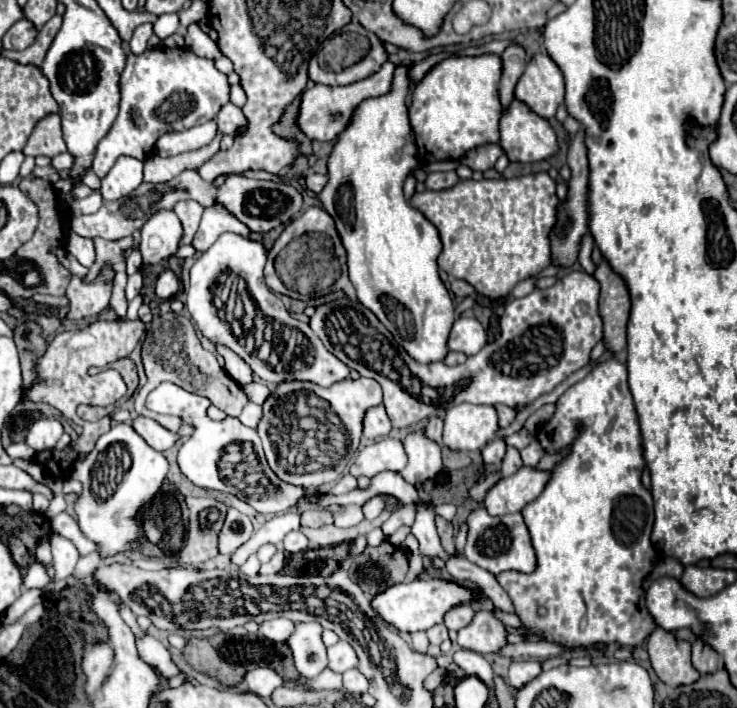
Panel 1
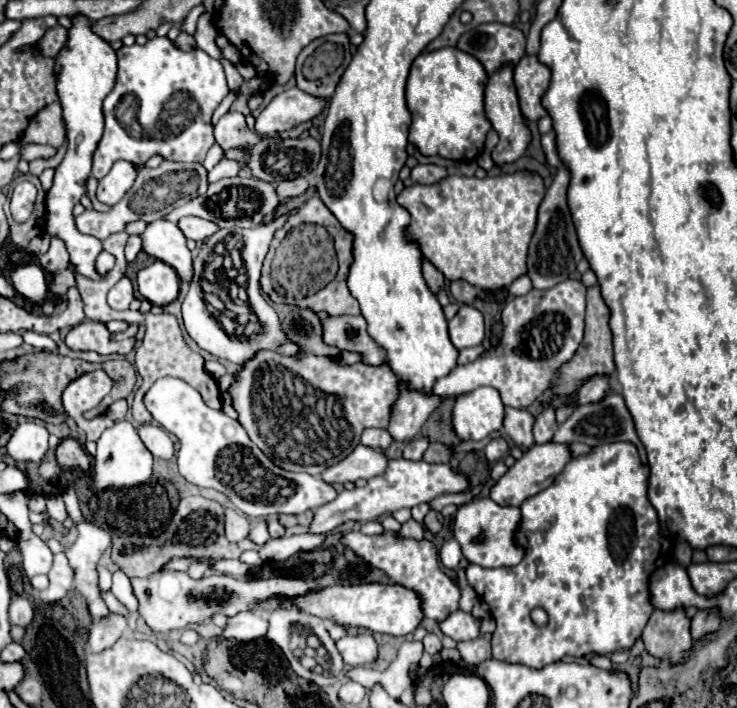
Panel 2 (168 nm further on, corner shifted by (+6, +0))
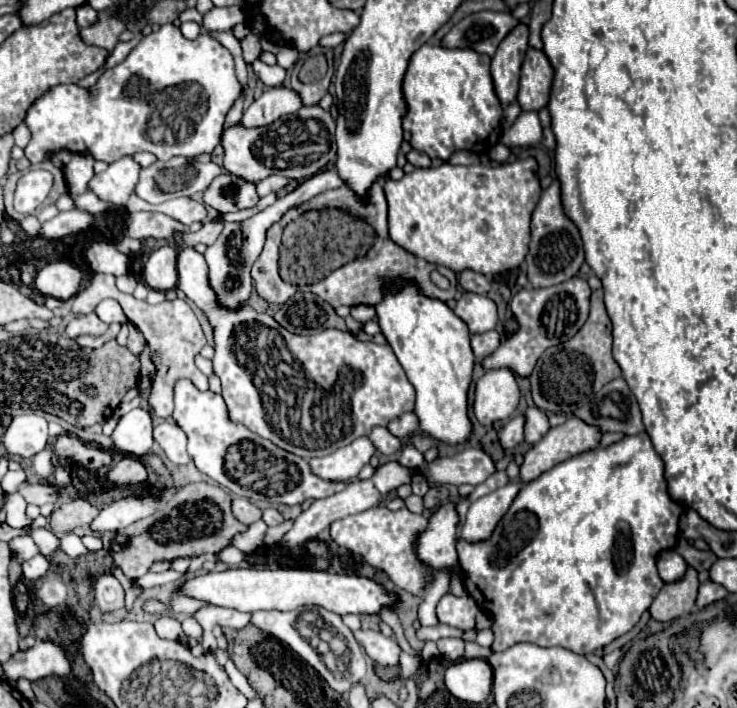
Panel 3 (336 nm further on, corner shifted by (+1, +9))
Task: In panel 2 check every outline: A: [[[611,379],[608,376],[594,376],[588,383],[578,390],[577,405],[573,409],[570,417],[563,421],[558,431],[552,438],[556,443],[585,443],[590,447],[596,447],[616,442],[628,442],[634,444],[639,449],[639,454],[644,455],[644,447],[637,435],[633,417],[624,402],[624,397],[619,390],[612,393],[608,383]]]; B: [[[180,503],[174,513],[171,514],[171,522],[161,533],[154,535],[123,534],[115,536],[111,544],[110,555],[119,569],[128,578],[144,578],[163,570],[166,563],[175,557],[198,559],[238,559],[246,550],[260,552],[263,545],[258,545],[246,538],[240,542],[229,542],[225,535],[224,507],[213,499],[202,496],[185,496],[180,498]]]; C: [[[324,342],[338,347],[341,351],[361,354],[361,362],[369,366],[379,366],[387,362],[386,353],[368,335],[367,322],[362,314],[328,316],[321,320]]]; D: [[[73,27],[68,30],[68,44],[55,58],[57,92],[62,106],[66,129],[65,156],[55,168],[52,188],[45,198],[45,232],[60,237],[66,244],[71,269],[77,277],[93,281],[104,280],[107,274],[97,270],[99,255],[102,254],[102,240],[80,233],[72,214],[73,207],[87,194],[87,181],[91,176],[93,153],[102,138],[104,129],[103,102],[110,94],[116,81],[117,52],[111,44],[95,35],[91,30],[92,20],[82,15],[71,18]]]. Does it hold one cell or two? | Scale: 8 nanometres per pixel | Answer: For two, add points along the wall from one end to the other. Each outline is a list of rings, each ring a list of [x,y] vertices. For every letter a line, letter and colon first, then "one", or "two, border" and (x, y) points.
A: two, border (610, 390), (598, 400), (577, 404)
B: one
C: one
D: one

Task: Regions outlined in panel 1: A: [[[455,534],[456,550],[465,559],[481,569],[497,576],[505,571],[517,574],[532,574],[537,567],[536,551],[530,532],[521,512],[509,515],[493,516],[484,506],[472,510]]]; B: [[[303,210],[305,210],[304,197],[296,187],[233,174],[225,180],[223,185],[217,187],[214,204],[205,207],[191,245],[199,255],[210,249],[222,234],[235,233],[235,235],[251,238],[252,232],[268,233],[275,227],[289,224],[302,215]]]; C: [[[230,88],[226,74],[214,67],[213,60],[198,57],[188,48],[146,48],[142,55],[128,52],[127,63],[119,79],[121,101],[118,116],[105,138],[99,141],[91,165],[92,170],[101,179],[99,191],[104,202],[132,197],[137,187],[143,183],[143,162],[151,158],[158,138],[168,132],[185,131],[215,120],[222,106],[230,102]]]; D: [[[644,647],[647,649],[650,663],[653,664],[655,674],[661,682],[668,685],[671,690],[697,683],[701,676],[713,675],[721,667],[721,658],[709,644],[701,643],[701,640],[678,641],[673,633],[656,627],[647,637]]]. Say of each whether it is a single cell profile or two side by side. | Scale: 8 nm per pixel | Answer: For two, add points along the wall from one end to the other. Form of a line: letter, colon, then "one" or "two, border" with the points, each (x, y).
A: two, border (467, 520), (466, 542), (463, 546), (462, 554)
B: two, border (215, 202), (224, 206), (252, 231)
C: two, border (143, 161), (133, 156), (122, 155), (101, 180)
D: two, border (691, 642), (690, 661), (700, 676)

